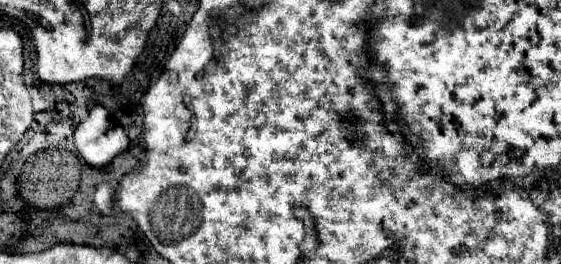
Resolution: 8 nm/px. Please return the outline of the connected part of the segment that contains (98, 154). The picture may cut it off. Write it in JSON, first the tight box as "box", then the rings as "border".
{"box":[75,105,129,167],"border":[[[95,105],[87,119],[77,125],[75,145],[89,165],[103,167],[129,147],[129,137],[121,125],[109,123],[109,111],[105,107]]]}

